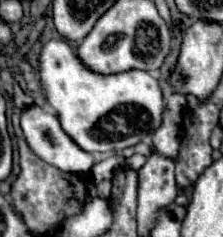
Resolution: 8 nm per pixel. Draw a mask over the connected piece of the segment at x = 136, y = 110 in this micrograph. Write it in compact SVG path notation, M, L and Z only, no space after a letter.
M50 39L40 51L40 63L38 63L38 77L46 91L46 101L56 109L58 121L64 129L64 133L82 149L88 153L106 153L106 151L122 151L126 147L132 147L140 141L144 141L148 135L152 135L160 127L160 117L164 109L162 91L158 87L158 81L150 77L146 71L130 69L122 73L102 75L88 69L82 59L72 51L72 47L65 39Z

